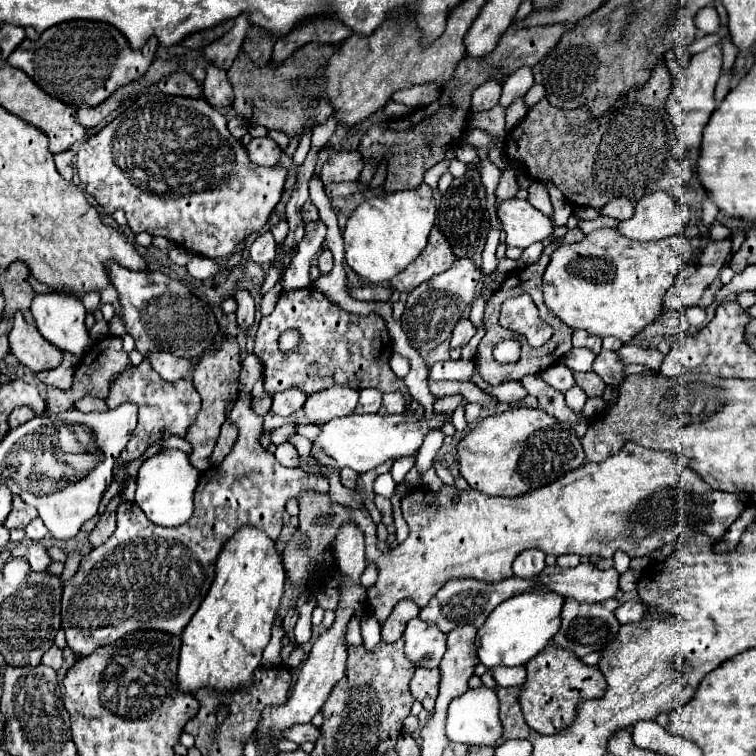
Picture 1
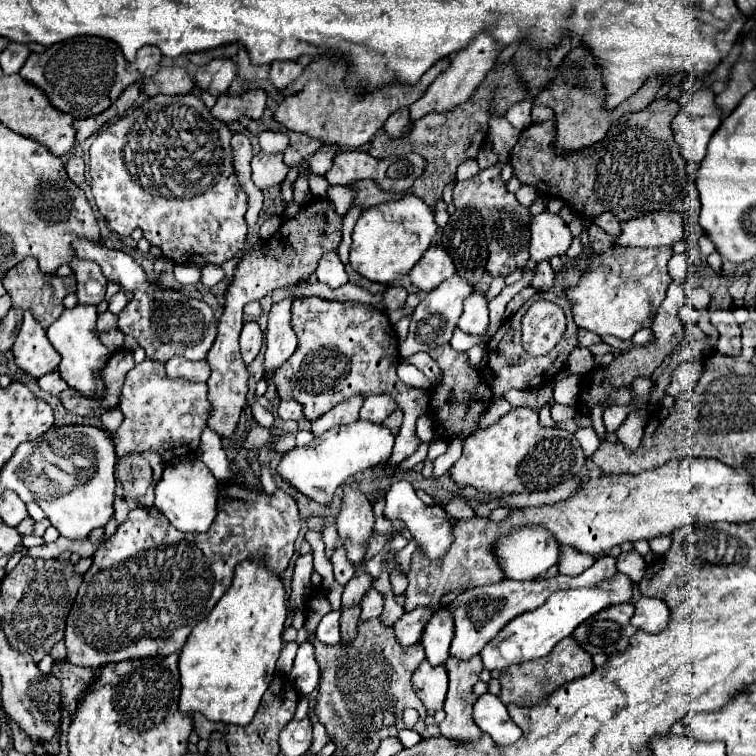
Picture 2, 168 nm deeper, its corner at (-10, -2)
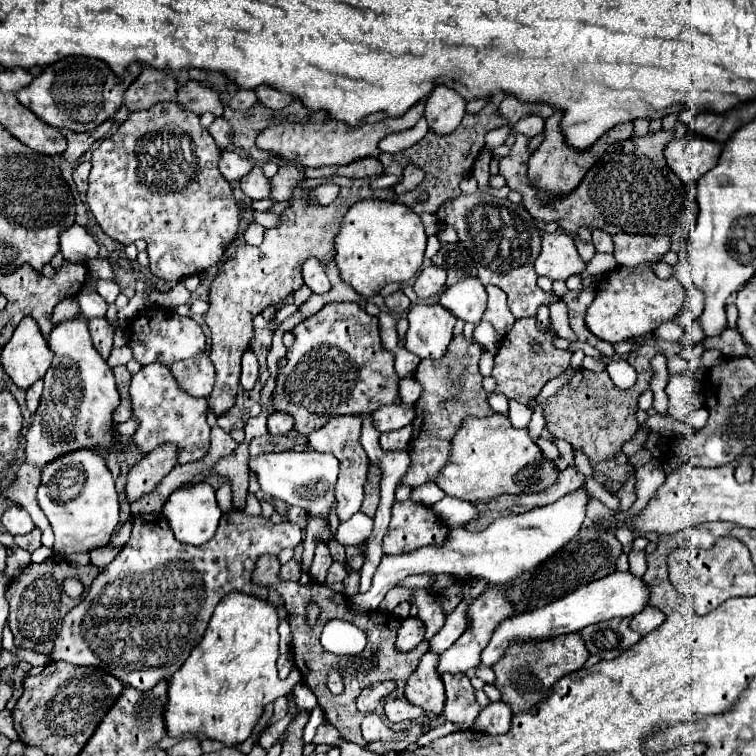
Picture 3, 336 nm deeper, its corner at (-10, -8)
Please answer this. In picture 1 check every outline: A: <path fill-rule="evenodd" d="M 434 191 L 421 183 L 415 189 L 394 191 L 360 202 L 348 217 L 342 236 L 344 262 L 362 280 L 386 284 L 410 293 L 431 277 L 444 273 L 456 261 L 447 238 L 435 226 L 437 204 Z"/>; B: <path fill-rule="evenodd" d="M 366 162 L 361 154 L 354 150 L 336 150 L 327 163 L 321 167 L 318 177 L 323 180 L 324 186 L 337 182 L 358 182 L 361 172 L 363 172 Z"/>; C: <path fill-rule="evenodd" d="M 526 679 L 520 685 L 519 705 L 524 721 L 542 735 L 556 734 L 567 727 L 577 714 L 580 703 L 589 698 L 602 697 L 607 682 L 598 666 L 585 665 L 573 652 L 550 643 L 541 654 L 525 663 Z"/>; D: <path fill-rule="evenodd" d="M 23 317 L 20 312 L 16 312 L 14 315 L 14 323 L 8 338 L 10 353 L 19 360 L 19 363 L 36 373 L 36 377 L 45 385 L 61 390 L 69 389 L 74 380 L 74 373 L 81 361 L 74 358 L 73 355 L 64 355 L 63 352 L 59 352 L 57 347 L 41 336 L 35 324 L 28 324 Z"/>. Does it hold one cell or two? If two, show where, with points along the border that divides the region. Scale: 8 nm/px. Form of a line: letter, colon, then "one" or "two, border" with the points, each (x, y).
A: two, border (434, 225), (428, 232), (425, 245), (418, 255), (387, 284)
B: one
C: one
D: two, border (63, 354), (59, 364), (52, 368), (39, 370), (36, 373)

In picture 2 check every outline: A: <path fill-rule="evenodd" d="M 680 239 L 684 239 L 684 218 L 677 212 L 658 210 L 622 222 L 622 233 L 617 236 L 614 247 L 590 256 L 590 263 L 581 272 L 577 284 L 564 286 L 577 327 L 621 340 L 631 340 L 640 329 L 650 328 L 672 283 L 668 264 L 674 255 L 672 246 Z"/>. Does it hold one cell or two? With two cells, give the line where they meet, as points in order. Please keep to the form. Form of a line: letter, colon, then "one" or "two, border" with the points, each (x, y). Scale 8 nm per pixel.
A: two, border (615, 245), (632, 247), (671, 246)

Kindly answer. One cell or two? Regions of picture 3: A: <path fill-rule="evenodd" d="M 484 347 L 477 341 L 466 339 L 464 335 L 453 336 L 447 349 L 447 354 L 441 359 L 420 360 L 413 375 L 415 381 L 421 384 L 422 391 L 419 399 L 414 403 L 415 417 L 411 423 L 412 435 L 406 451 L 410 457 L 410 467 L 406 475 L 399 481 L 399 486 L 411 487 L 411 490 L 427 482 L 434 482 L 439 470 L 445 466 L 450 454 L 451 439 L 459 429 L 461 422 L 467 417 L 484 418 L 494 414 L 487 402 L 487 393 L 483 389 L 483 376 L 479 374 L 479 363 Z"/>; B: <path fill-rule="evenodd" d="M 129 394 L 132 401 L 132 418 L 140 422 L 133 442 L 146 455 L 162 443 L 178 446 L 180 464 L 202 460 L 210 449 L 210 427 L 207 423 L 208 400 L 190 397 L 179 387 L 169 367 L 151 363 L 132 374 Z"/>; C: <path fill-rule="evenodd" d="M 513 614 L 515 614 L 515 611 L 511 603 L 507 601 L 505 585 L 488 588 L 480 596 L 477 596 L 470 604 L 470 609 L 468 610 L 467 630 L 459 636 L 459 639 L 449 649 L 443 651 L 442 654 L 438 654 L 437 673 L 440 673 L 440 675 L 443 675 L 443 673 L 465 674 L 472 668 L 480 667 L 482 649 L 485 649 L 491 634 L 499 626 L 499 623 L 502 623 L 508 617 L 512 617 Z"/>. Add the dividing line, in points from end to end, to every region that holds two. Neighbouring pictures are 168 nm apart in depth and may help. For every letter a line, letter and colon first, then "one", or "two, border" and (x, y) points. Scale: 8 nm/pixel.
A: one
B: one
C: one

